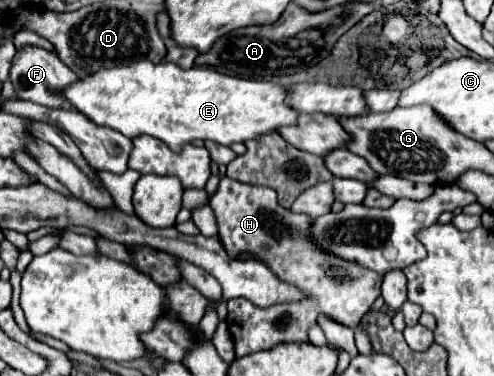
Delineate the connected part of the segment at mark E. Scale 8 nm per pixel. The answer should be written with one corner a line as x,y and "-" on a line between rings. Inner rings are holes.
138,61
116,69
100,69
98,73
88,75
88,79
80,79
68,85
62,95
96,125
116,129
130,139
146,133
164,141
174,151
196,139
210,139
220,145
244,143
250,139
258,139
260,135
272,133
284,125
296,125
298,121
298,113
286,105
288,89
282,85
270,81
230,77
210,67
180,69
174,63
152,65
150,61

